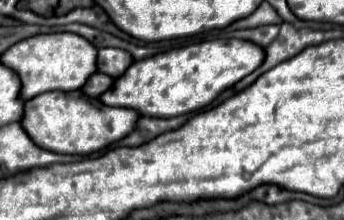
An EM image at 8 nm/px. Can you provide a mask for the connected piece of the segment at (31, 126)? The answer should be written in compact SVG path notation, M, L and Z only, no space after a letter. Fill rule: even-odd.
M47 91L25 101L21 127L43 149L55 149L55 153L69 155L89 155L91 151L101 151L129 135L135 129L137 119L139 115L133 109L107 107L97 99L85 97L81 91Z

